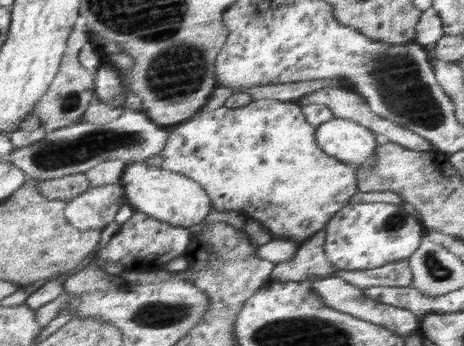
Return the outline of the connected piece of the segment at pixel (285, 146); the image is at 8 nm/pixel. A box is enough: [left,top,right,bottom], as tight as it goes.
[145,99,359,248]

